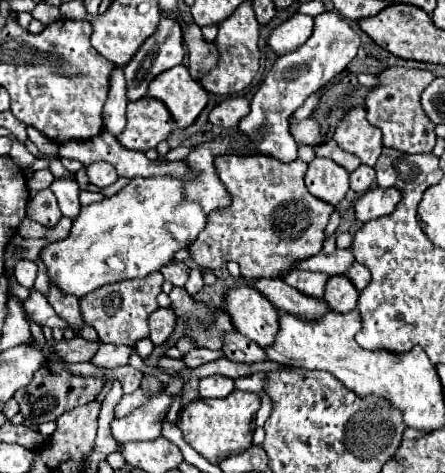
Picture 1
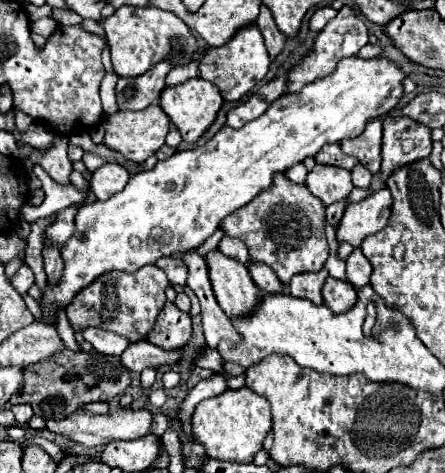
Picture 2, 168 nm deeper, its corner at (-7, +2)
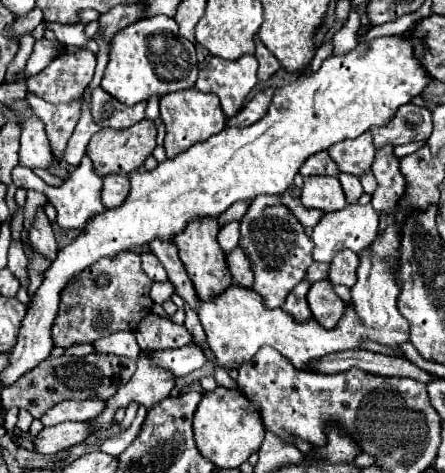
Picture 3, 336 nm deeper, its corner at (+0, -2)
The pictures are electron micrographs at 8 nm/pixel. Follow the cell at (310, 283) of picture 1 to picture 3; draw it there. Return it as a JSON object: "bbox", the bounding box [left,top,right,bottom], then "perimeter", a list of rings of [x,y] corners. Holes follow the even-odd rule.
{"bbox":[283,279,311,321],"perimeter":[[[305,279],[297,285],[297,289],[293,289],[293,293],[289,293],[289,297],[285,299],[283,309],[293,315],[297,321],[307,321],[311,317],[311,309],[307,303],[307,291],[311,287],[311,281]]]}

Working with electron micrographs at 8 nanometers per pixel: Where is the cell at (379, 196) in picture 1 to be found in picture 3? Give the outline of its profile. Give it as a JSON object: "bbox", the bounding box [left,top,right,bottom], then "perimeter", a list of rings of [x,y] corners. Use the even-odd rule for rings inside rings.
{"bbox":[311,203,379,263],"perimeter":[[[367,203],[367,205],[347,205],[341,211],[327,213],[313,227],[313,233],[311,233],[311,239],[315,243],[313,259],[315,261],[327,261],[327,263],[331,263],[331,259],[341,249],[351,249],[357,255],[361,255],[375,241],[375,237],[377,237],[377,225],[379,225],[379,213],[375,209],[371,209],[371,203]]]}

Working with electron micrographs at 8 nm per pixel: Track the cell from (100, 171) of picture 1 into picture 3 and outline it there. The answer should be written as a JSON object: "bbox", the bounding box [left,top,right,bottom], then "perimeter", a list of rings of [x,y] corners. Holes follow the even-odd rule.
{"bbox":[101,175,129,209],"perimeter":[[[105,175],[103,177],[103,189],[101,189],[101,201],[107,209],[121,205],[129,193],[129,177],[127,175]]]}

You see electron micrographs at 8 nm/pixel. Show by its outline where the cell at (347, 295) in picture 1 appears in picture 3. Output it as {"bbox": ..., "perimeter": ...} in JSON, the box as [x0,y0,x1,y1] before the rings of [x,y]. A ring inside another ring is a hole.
{"bbox":[307,279,345,329],"perimeter":[[[329,279],[313,283],[307,293],[307,301],[311,307],[313,319],[325,329],[333,329],[345,313],[345,303],[335,295]]]}

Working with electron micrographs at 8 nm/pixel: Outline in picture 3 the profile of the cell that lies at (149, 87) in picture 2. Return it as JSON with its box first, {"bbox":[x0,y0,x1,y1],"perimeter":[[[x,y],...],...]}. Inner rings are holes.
{"bbox":[93,87,145,129],"perimeter":[[[101,87],[93,91],[93,119],[101,127],[127,129],[145,117],[145,101],[137,105],[125,105],[113,95],[105,93]]]}

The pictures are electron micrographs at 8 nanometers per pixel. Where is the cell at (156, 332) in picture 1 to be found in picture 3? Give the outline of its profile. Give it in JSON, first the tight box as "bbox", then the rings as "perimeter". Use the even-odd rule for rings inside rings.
{"bbox":[135,313,191,351],"perimeter":[[[149,313],[149,317],[141,321],[135,331],[135,337],[139,347],[145,351],[175,349],[191,343],[191,335],[183,325],[177,325],[169,317],[161,317],[155,313]]]}

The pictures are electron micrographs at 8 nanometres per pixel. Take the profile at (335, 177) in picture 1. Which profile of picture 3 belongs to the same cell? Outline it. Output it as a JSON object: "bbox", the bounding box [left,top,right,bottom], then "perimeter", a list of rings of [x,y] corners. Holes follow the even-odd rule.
{"bbox":[301,175,347,213],"perimeter":[[[313,175],[313,177],[305,177],[301,203],[309,209],[323,209],[327,213],[327,211],[343,209],[347,205],[347,197],[337,177]]]}

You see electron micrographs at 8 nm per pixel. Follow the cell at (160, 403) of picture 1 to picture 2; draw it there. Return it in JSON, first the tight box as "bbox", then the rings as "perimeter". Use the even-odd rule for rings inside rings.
{"bbox":[46,409,152,447],"perimeter":[[[118,409],[114,413],[108,413],[108,415],[98,415],[98,413],[90,413],[90,411],[76,411],[72,413],[70,417],[66,419],[48,419],[46,421],[48,425],[48,431],[52,433],[58,433],[58,435],[64,435],[66,439],[74,441],[74,443],[80,443],[84,447],[98,447],[98,445],[108,445],[112,441],[118,441],[118,439],[124,439],[124,441],[130,441],[130,439],[138,439],[138,437],[144,437],[150,433],[150,425],[152,425],[152,415],[150,411],[146,409],[140,409],[140,411],[132,411],[132,409]]]}

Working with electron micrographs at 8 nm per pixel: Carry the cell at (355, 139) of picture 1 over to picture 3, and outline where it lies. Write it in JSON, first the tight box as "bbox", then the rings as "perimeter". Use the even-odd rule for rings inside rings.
{"bbox":[329,131,375,177],"perimeter":[[[371,131],[359,135],[357,139],[341,141],[329,147],[329,155],[339,165],[339,171],[361,177],[365,171],[371,169],[371,163],[375,157],[375,145],[373,145]]]}

